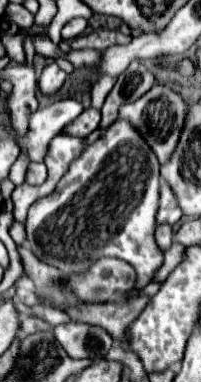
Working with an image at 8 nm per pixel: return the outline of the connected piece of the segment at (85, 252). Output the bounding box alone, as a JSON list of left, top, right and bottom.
[26,121,164,291]

